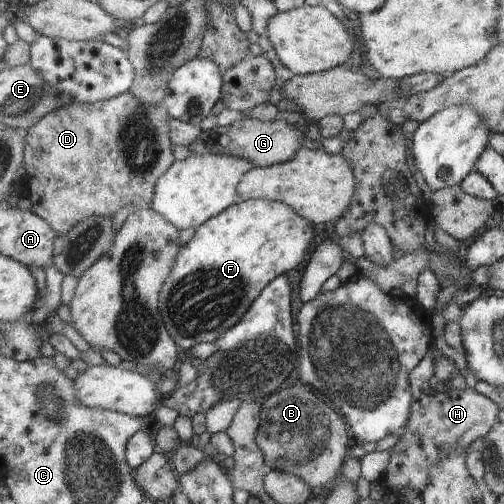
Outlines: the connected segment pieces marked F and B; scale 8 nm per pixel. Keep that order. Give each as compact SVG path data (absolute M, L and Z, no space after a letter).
M274 200L240 201L200 224L181 248L167 288L159 296L171 338L186 350L199 343L213 343L221 332L239 323L266 284L305 258L311 240L310 223Z
M303 383L289 386L279 392L264 397L259 403L259 424L255 435L255 446L262 454L264 466L268 470L280 470L301 478L313 492L328 489L340 474L340 468L351 444L348 426L333 406L323 402L313 390Z

